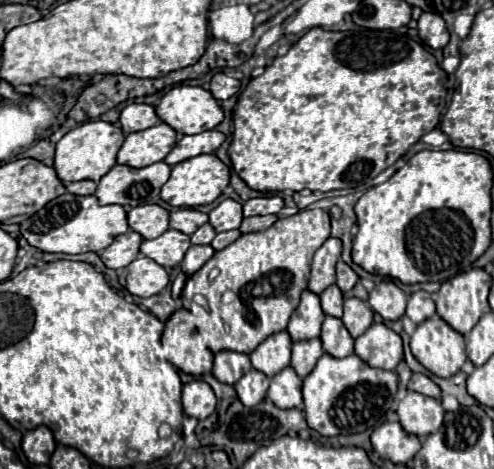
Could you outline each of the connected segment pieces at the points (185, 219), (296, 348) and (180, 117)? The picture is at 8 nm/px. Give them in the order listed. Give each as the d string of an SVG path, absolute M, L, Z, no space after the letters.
M180 208L170 214L170 228L184 234L194 234L202 224L208 222L208 214L194 208Z
M320 338L294 342L292 344L292 362L290 362L290 366L296 370L296 374L300 378L306 378L312 372L312 368L316 366L316 362L322 354L324 354L324 348L322 348Z
M188 84L168 90L156 106L156 114L178 134L198 134L212 130L224 118L218 100L208 90Z

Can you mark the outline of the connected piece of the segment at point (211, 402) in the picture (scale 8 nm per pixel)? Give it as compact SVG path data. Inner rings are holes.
M192 380L182 388L182 406L184 414L204 420L216 410L216 396L204 380Z

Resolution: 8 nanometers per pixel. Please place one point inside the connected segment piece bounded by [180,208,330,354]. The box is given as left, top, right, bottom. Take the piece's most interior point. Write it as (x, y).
(267, 270)

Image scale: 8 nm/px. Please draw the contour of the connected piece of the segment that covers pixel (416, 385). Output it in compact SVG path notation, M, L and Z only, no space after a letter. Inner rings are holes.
M412 374L410 382L408 382L408 390L420 392L420 394L430 396L430 398L436 398L436 400L440 400L440 396L442 396L440 386L434 384L426 374Z

